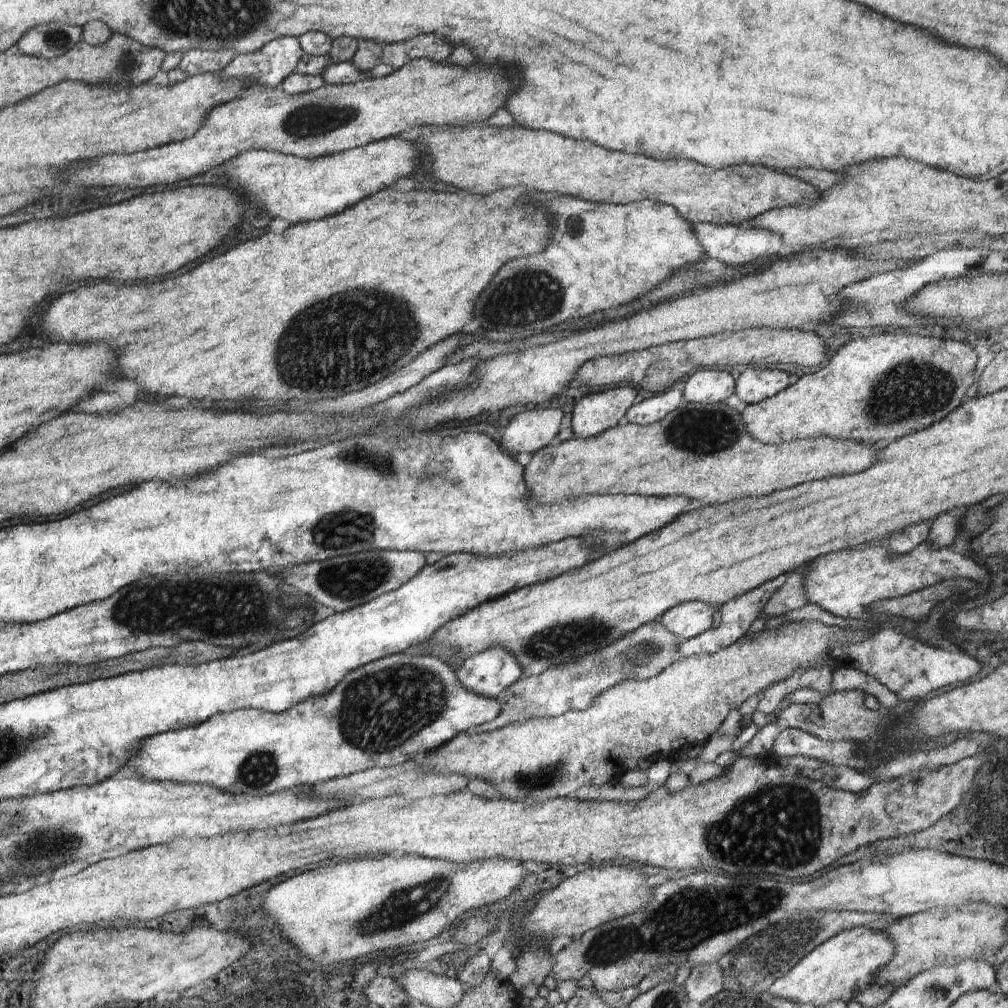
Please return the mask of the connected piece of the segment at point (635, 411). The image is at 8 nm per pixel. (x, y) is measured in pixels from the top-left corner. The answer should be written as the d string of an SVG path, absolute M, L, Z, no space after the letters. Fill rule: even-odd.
M668 390L668 392L656 393L652 398L634 404L626 412L626 420L636 425L652 424L662 420L668 412L673 412L684 405L682 390Z

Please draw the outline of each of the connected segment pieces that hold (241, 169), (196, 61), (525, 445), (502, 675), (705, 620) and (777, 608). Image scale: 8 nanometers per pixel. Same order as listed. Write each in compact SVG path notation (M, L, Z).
M391 137L316 159L259 149L241 153L223 166L226 178L238 184L262 212L270 218L296 224L338 214L398 178L410 176L414 172L416 152L416 142Z
M193 49L183 54L178 68L190 76L220 73L235 55L231 50L206 51Z
M559 408L526 410L512 418L502 437L502 446L516 456L520 452L535 453L551 445L560 433L564 413Z
M493 647L464 659L455 676L468 691L496 699L500 692L522 679L524 674L512 654L504 648Z
M701 601L686 602L666 612L658 621L670 632L684 639L692 639L712 629L717 609Z
M806 566L806 568L802 568L802 572L796 570L790 573L786 583L770 598L760 618L768 620L770 617L803 608L809 602L803 586L803 578L808 569L809 566Z

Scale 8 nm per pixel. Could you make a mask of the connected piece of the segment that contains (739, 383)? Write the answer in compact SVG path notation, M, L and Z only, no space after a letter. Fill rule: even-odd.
M752 366L740 374L735 384L738 398L747 405L754 405L783 392L792 382L786 372L761 370Z

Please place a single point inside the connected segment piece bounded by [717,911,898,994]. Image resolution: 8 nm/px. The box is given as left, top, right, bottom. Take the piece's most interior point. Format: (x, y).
(763, 958)

